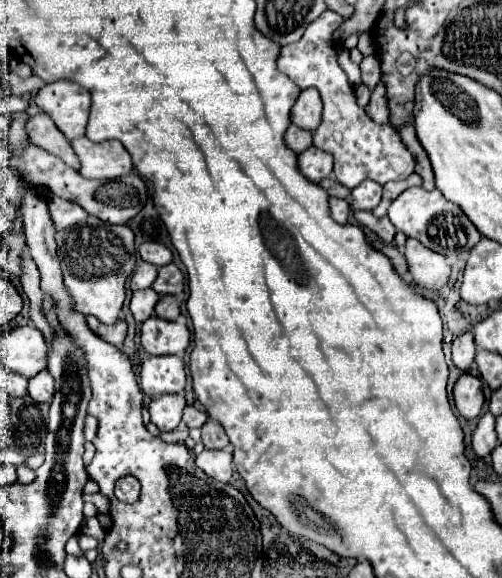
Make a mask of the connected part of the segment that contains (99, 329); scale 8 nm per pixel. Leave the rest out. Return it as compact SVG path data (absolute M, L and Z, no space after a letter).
M87 317L87 327L97 335L101 337L103 341L109 341L111 345L115 347L123 347L123 341L125 341L125 335L127 335L127 323L125 319L117 321L117 325L101 325L95 317Z

